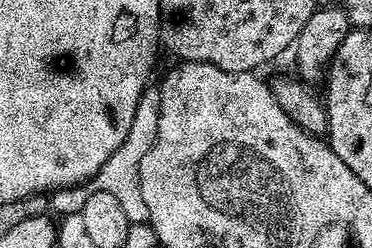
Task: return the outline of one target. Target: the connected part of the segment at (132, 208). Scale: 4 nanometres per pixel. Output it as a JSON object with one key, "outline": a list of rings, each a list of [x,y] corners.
{"outline":[[[148,85],[141,100],[137,104],[137,112],[133,115],[133,125],[129,127],[129,136],[125,136],[125,144],[101,164],[101,168],[91,177],[90,192],[109,192],[121,203],[125,216],[133,222],[145,222],[149,216],[149,208],[145,208],[145,200],[141,200],[141,160],[145,160],[145,152],[153,148],[157,140],[157,124],[161,120],[161,92],[159,86]]]}

